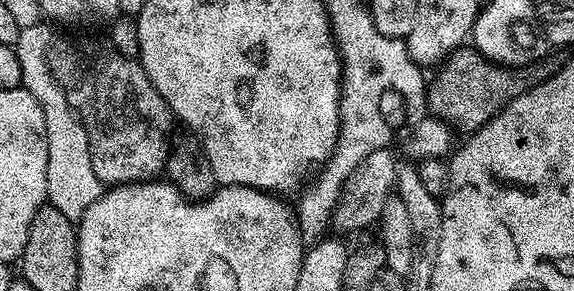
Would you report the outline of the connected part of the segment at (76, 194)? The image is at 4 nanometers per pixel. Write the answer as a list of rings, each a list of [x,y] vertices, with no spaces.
[[[42,21],[35,25],[27,25],[21,29],[16,41],[19,69],[21,70],[21,86],[43,109],[43,125],[47,125],[47,193],[48,206],[54,207],[72,221],[80,221],[89,209],[103,194],[103,184],[95,177],[95,169],[91,165],[91,145],[87,137],[87,129],[73,106],[67,101],[59,81],[55,81],[55,73],[51,71],[49,56],[54,46],[54,28]]]

